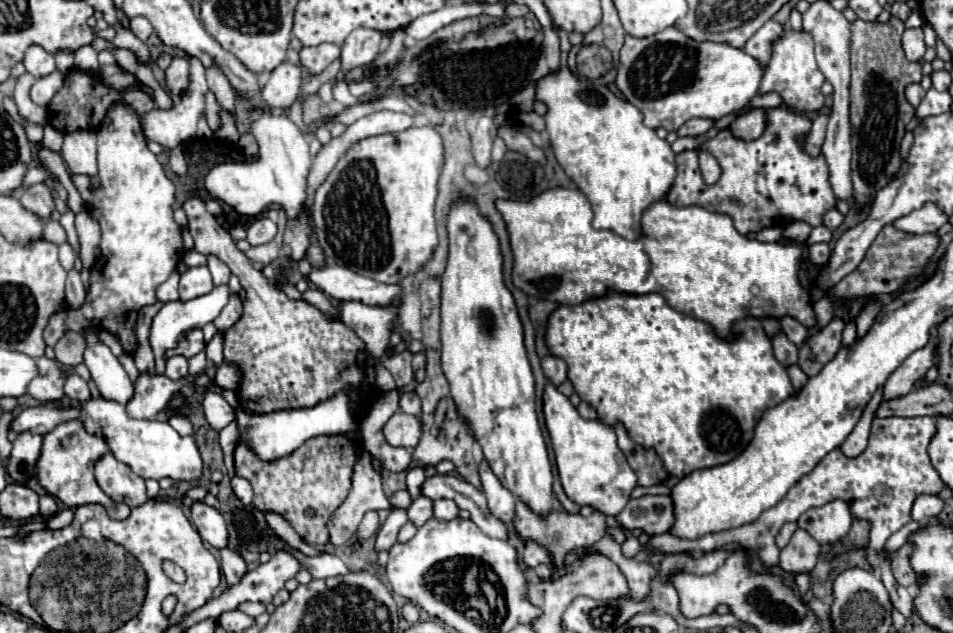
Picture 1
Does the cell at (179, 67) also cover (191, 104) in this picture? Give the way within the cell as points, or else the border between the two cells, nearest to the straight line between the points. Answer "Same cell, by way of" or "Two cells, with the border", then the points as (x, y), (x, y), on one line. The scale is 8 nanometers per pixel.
Two cells, with the border (178, 101), (181, 99), (181, 97), (184, 95), (184, 92), (189, 88), (190, 85), (190, 63), (188, 62), (188, 59), (185, 57), (185, 55)

